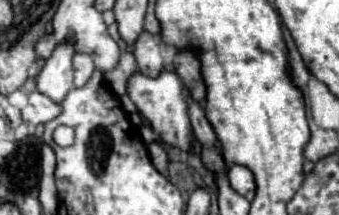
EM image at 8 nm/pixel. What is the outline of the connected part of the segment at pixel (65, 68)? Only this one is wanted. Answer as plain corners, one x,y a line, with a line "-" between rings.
71,42
56,47
37,80
37,90
41,94
47,94
55,102
63,102
67,92
73,88
74,54
75,49

